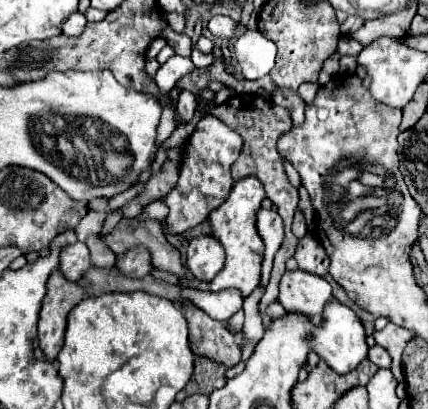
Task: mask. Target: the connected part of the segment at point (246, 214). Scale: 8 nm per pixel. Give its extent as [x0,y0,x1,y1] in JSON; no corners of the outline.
[208,177,266,297]

